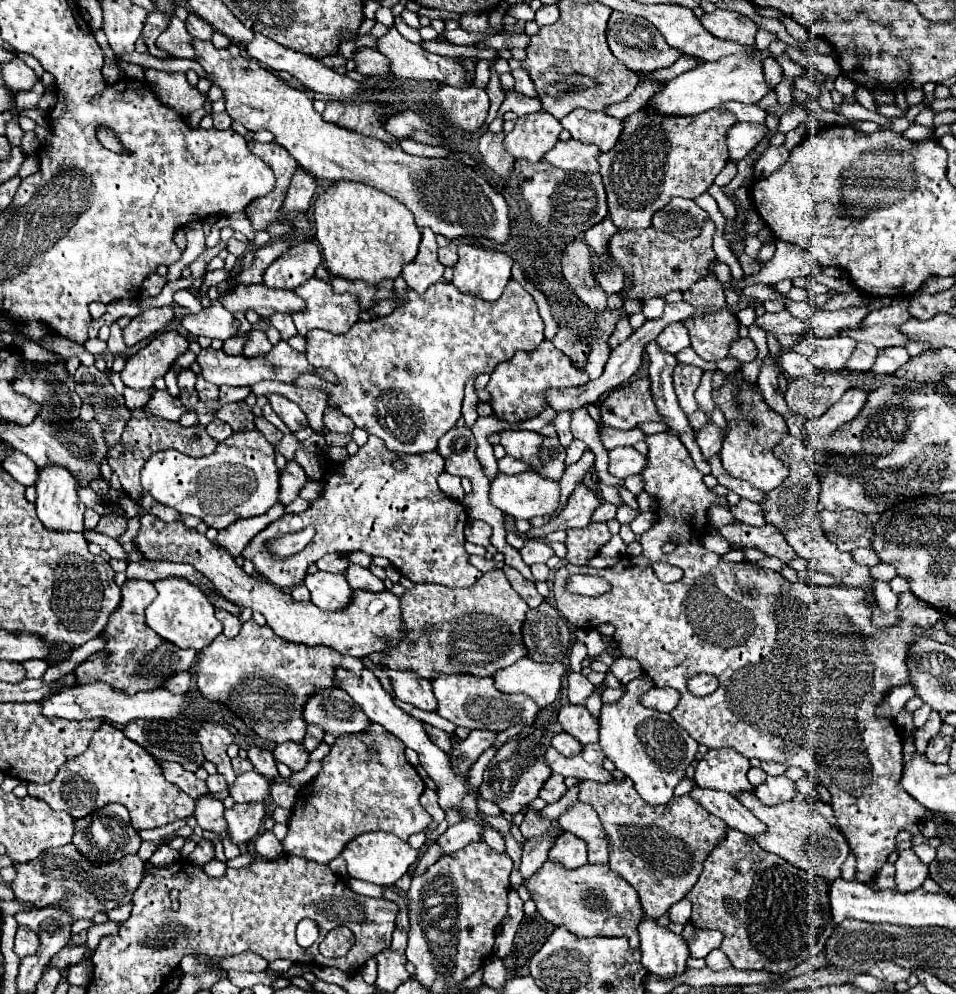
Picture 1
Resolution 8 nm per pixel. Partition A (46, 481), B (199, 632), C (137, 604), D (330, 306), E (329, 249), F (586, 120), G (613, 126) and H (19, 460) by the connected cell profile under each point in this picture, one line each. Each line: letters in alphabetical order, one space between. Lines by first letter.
A
B
C
D
E
F G
H

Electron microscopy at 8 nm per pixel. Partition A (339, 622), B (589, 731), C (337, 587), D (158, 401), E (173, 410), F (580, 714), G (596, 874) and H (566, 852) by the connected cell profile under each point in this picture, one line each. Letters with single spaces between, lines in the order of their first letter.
A
B F
C
D E
G
H

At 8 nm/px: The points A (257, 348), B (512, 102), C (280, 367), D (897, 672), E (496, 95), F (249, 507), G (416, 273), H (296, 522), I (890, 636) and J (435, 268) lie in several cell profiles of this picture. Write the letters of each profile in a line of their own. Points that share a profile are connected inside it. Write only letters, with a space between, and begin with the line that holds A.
A
B
C
D I
E
F
G J
H

